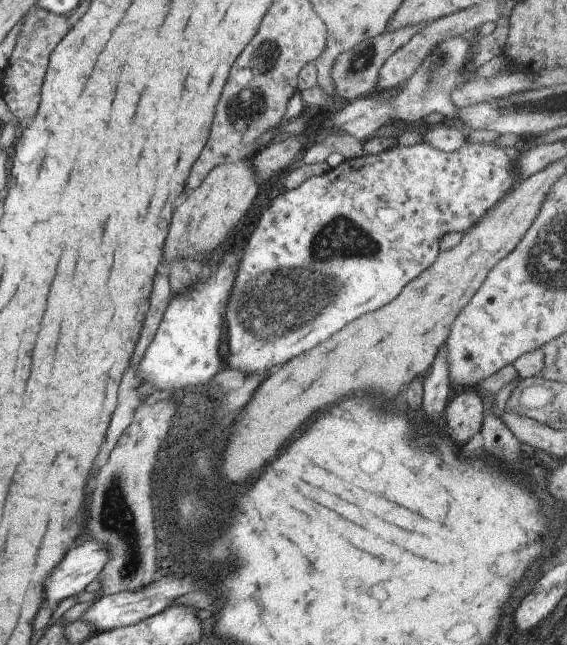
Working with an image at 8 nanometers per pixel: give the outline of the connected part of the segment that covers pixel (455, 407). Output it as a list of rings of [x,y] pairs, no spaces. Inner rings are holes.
[[[477,391],[457,394],[445,408],[445,426],[453,444],[465,444],[479,432],[484,405]]]

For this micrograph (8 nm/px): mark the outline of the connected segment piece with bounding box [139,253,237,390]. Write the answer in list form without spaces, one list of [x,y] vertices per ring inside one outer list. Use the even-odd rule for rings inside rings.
[[[224,254],[215,274],[209,276],[203,284],[197,284],[191,292],[185,292],[171,300],[159,330],[145,350],[145,356],[139,364],[139,372],[143,372],[141,380],[157,386],[157,390],[177,390],[207,382],[219,370],[217,344],[221,336],[223,322],[223,306],[227,300],[227,290],[235,278],[237,258],[233,254]]]

